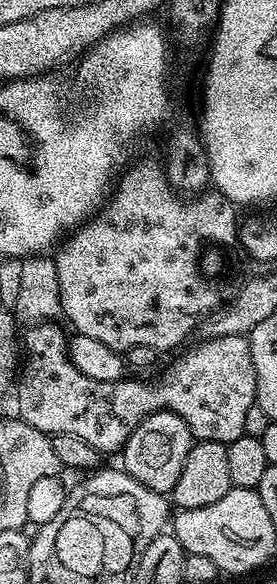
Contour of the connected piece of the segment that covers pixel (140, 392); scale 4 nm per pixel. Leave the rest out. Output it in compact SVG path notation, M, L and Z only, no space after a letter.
M40 322L32 324L26 329L27 333L22 333L21 344L25 349L25 359L21 364L21 371L17 376L17 389L19 388L19 412L18 415L29 426L33 426L37 430L48 433L51 436L57 434L73 434L73 438L81 438L85 442L89 442L89 446L93 446L96 453L103 454L103 452L118 453L122 449L123 443L129 438L129 434L133 434L133 430L139 425L143 419L154 412L172 412L181 418L185 418L185 426L189 426L192 437L196 441L208 440L209 442L221 442L229 445L237 438L241 438L245 434L245 414L249 414L249 406L255 403L255 391L257 390L257 382L253 374L253 358L251 357L251 342L247 336L213 336L204 339L204 344L199 344L196 348L188 347L183 357L168 370L164 376L159 376L156 380L143 380L147 378L135 378L139 380L131 380L132 378L124 378L122 380L114 380L113 382L97 382L97 378L88 378L86 374L81 374L81 370L77 370L77 366L73 366L73 362L67 353L67 346L69 343L68 337L63 337L63 332L59 329L60 325L55 322Z

